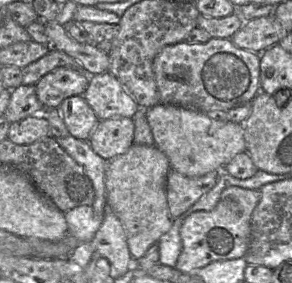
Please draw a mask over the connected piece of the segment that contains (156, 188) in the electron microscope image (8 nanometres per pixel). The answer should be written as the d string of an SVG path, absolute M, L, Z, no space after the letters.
M133 144L126 153L107 161L106 202L124 227L127 246L134 260L144 257L149 247L158 243L172 226L173 219L169 214L166 197L170 169L167 156L155 145Z

